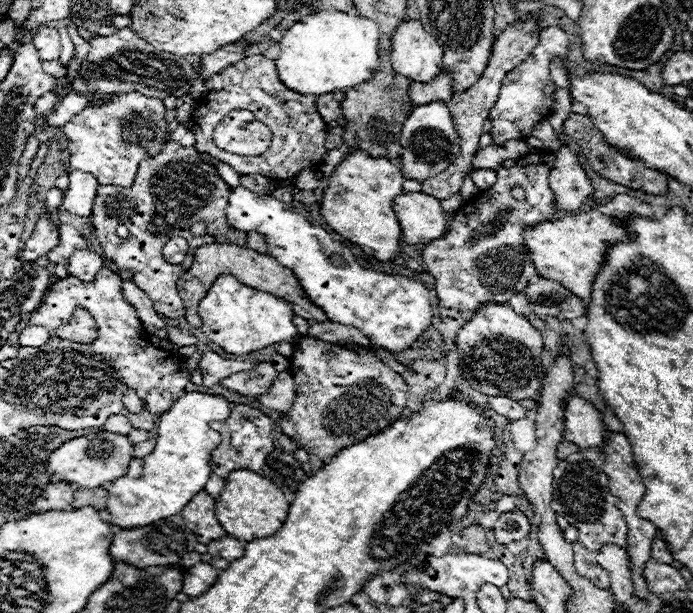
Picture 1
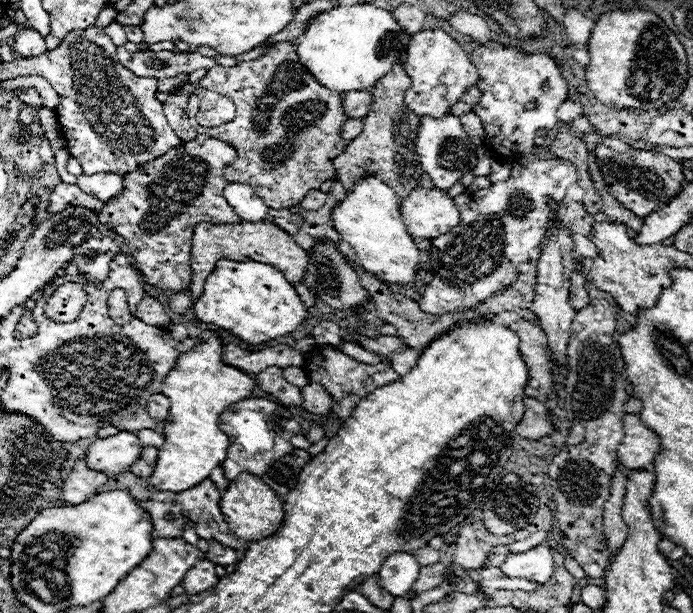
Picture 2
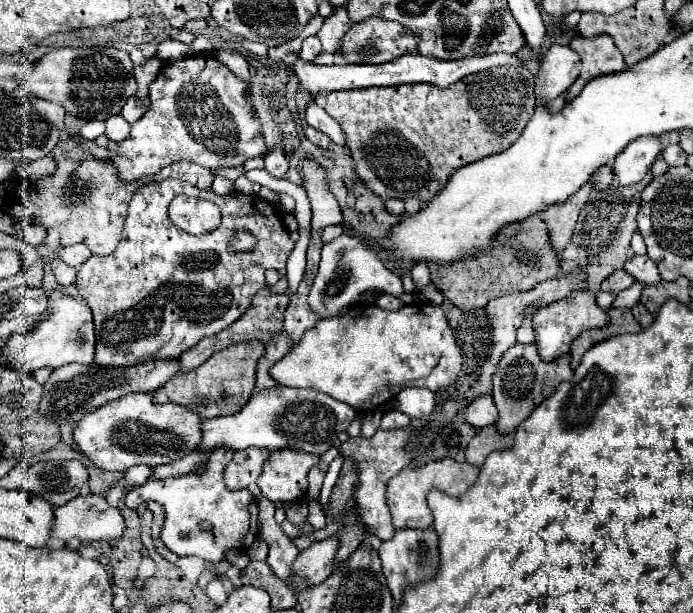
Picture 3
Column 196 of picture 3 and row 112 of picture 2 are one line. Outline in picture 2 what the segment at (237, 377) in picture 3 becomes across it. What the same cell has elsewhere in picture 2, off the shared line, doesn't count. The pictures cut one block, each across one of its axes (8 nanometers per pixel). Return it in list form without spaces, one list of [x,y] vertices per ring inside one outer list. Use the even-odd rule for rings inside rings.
[[[396,62],[394,68],[372,86],[372,106],[370,112],[362,118],[362,132],[348,142],[344,154],[334,158],[336,180],[342,182],[346,190],[362,180],[364,176],[382,178],[400,198],[408,196],[414,188],[418,188],[418,180],[424,174],[418,162],[418,154],[414,150],[414,140],[418,134],[420,118],[404,104],[404,92],[410,86],[410,76],[406,74],[402,62]]]

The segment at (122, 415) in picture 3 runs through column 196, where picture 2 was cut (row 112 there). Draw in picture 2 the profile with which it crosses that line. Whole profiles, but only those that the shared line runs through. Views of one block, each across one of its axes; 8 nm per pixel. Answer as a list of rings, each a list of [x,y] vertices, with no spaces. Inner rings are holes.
[[[440,28],[424,30],[424,32],[418,32],[418,34],[412,36],[408,52],[406,52],[404,66],[406,66],[406,72],[412,78],[412,84],[404,94],[404,102],[418,116],[448,114],[450,106],[460,100],[464,90],[472,88],[478,80],[478,70],[468,60],[468,54],[460,48],[460,44],[456,40],[452,40]]]

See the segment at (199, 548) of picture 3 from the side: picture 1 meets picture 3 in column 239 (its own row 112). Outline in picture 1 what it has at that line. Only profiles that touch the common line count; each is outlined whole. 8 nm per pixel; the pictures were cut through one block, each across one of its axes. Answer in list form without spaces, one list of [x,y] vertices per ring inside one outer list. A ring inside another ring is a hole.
[[[556,26],[542,28],[536,48],[530,52],[530,56],[522,64],[518,64],[504,78],[500,98],[494,106],[494,110],[490,110],[492,144],[502,146],[504,142],[514,140],[514,138],[526,140],[530,136],[530,130],[534,128],[534,124],[548,116],[548,112],[554,106],[554,92],[556,92],[556,84],[550,78],[550,62],[554,58],[566,58],[566,54],[568,54],[568,36],[566,36],[566,32],[562,32]]]

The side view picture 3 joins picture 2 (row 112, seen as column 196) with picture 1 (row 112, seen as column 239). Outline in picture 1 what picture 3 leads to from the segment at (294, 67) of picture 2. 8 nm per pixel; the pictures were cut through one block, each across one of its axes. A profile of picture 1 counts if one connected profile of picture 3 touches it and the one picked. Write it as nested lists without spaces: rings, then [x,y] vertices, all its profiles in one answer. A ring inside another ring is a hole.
[[[262,54],[248,56],[242,62],[236,62],[234,66],[222,70],[220,78],[224,82],[224,90],[204,94],[204,98],[198,102],[198,108],[194,110],[194,114],[190,118],[190,130],[196,138],[196,148],[200,152],[210,154],[214,160],[232,166],[240,176],[262,174],[272,180],[296,178],[302,170],[316,168],[322,162],[322,158],[326,156],[324,140],[328,134],[328,126],[316,110],[316,96],[306,96],[306,94],[288,90],[280,82],[274,60],[270,60]],[[232,110],[250,110],[250,112],[254,112],[254,116],[258,120],[262,120],[272,130],[272,142],[270,142],[270,148],[266,150],[266,154],[236,156],[236,154],[220,150],[214,144],[214,140],[212,140],[214,128]]]

